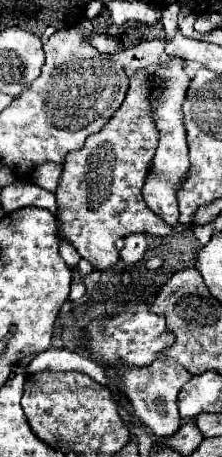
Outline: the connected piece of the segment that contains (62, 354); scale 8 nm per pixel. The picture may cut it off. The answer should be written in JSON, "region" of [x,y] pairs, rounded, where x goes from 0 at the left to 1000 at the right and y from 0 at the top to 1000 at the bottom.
{"region":[[[207,766],[198,775],[162,775],[153,788],[126,796],[126,814],[189,814],[189,810],[279,810],[279,814],[378,814],[441,840],[505,853],[505,836],[477,827],[477,810],[450,796],[423,796],[414,788],[387,788],[387,779],[315,766]]]}

